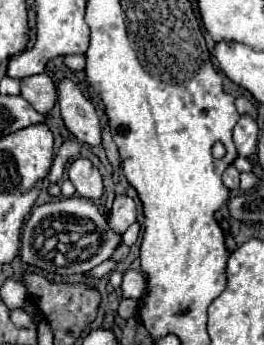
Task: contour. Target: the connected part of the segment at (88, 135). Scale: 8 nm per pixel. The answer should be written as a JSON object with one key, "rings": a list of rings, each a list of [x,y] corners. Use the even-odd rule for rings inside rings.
{"rings":[[[68,77],[56,79],[56,89],[58,89],[58,103],[62,109],[62,119],[66,129],[80,143],[86,143],[92,147],[100,145],[102,131],[92,103],[80,93],[80,89]]]}

